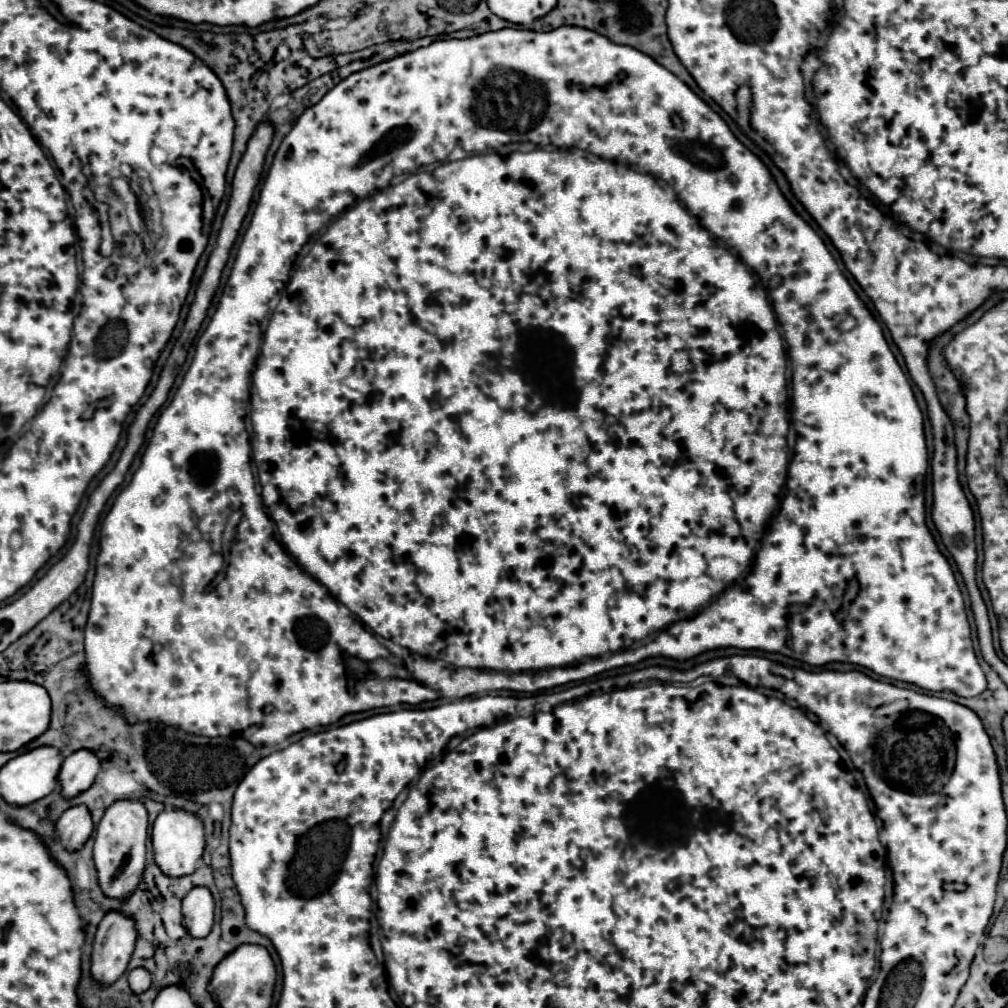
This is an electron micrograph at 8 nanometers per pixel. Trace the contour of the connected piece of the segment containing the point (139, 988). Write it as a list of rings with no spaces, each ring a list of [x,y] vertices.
[[[135,968],[129,972],[129,986],[133,992],[145,992],[151,986],[151,974],[145,968]]]

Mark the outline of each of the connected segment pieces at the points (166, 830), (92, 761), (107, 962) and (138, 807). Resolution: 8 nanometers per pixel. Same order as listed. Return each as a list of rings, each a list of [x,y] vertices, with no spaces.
[[[183,808],[163,810],[153,824],[151,840],[153,840],[155,862],[159,864],[159,868],[163,868],[163,872],[167,872],[169,876],[185,876],[195,872],[197,864],[201,862],[205,850],[205,826],[199,816]]]
[[[81,748],[63,760],[59,772],[59,788],[63,796],[73,798],[79,792],[87,790],[101,770],[101,760],[95,752]]]
[[[113,910],[101,920],[91,958],[91,974],[101,984],[113,984],[125,970],[133,956],[137,942],[137,928],[133,916]]]
[[[117,800],[107,810],[97,826],[93,856],[99,874],[99,884],[107,896],[123,898],[129,896],[145,868],[145,844],[149,838],[149,816],[141,800]]]

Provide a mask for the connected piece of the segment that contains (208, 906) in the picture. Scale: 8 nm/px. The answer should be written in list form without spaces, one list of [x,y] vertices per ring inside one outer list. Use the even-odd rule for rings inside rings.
[[[195,886],[183,898],[183,926],[195,938],[209,934],[213,926],[213,896],[209,888]]]

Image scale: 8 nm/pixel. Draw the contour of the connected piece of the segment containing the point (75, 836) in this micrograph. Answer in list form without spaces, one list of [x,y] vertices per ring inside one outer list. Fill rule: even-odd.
[[[79,804],[79,806],[71,806],[69,810],[65,810],[63,816],[59,818],[57,832],[65,848],[75,850],[81,844],[85,844],[93,832],[93,820],[91,820],[91,812],[87,810],[87,806]]]

